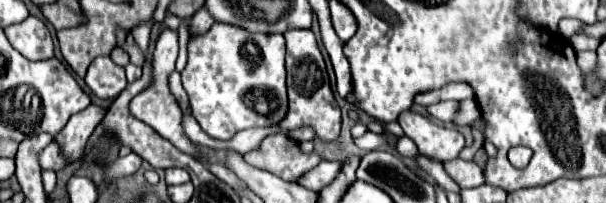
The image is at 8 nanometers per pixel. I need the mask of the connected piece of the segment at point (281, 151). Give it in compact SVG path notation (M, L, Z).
M277 133L265 137L257 149L245 153L245 161L285 181L299 181L309 169L321 163L321 157L315 151L303 153L299 141Z

